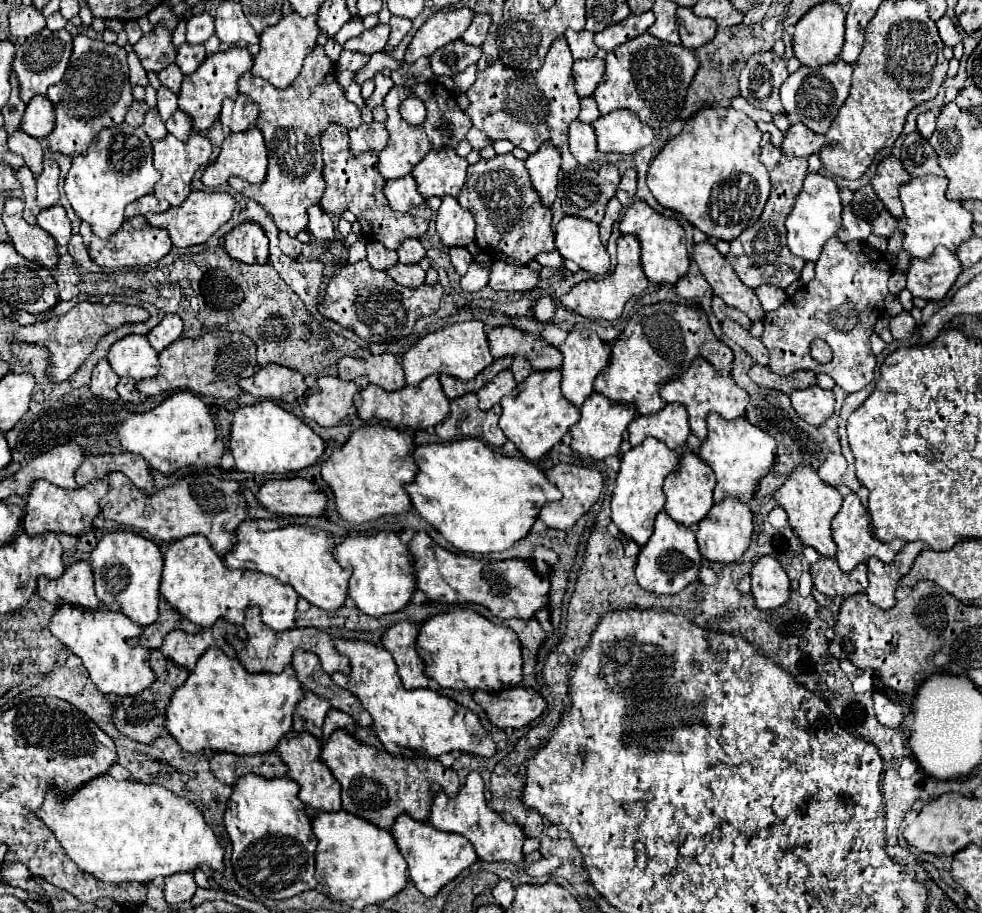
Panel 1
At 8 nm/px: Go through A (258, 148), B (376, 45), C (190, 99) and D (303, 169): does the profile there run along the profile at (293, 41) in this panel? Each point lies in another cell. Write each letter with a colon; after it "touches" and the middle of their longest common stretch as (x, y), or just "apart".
A: apart
B: apart
C: touches (253, 64)
D: touches (291, 82)

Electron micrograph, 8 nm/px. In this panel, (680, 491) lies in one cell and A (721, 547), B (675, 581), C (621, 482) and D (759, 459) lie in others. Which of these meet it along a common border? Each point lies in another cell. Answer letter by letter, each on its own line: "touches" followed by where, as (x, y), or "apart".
A: touches (705, 516)
B: touches (676, 520)
C: touches (666, 477)
D: touches (712, 472)

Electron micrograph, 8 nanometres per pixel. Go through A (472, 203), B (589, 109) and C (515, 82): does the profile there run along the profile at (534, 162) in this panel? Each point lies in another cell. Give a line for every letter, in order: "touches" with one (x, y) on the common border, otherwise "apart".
A: touches (533, 186)
B: apart
C: touches (553, 147)

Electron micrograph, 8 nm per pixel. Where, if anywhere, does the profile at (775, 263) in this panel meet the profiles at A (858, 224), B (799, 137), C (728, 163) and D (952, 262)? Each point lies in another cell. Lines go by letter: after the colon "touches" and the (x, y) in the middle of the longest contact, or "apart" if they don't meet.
A: apart
B: touches (790, 155)
C: touches (767, 198)
D: apart

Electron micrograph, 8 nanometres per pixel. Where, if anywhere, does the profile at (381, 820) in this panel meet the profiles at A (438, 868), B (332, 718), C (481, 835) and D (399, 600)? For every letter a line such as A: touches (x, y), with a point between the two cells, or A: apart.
A: touches (410, 816)
B: touches (334, 730)
C: touches (444, 792)
D: apart

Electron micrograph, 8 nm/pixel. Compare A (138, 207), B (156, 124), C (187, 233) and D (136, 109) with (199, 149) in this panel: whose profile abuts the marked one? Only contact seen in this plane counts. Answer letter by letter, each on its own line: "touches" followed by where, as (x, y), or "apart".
A: touches (162, 199)
B: touches (160, 138)
C: touches (183, 200)
D: apart

